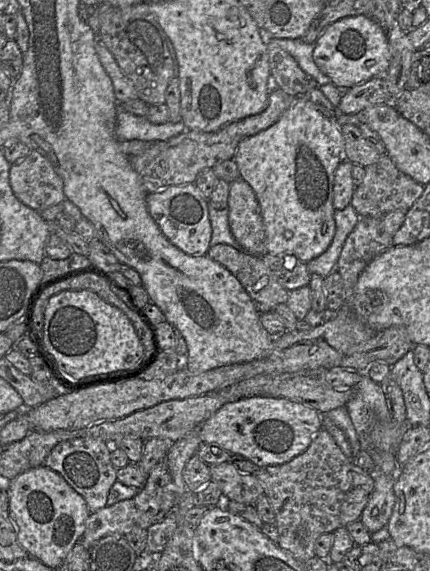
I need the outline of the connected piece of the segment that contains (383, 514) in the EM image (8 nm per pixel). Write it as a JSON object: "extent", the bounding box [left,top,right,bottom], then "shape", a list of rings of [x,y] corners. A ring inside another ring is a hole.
{"extent":[360,467,396,534],"shape":[[[376,467],[374,473],[371,472],[369,475],[374,479],[374,488],[369,495],[368,503],[360,520],[373,534],[386,527],[392,515],[395,504],[394,483],[396,474],[385,474]]]}

